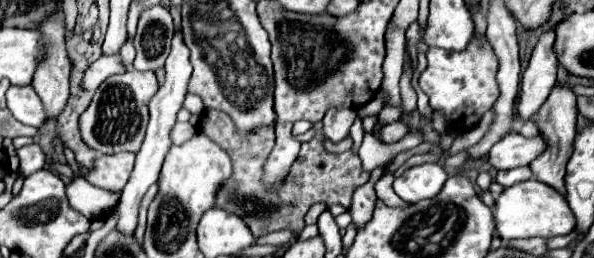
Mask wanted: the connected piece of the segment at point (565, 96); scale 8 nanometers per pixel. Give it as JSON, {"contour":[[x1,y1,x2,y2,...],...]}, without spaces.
{"contour":[[553,88,549,98,545,100,545,104,539,108,539,112,533,116,533,120,537,122,539,130,543,136,547,136,547,152,541,154,539,158,535,158,529,168,535,176,535,180,555,188,559,194,567,194,565,190,565,164,567,164,567,156,571,154,571,140,575,138,577,132,577,104,575,104,575,94,571,88]]}

